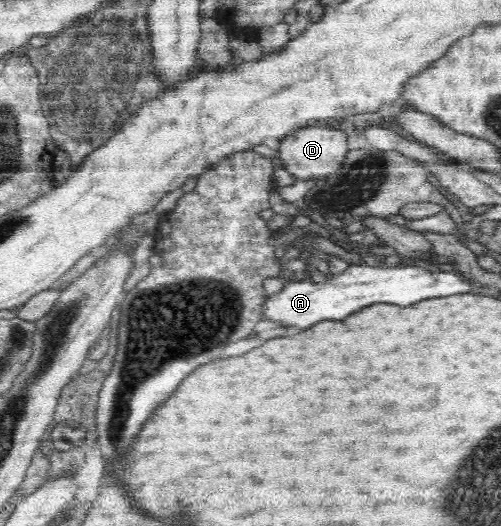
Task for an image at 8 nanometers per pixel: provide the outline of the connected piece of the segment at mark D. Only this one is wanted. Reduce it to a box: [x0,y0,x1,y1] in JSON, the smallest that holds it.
[280,127,346,180]

